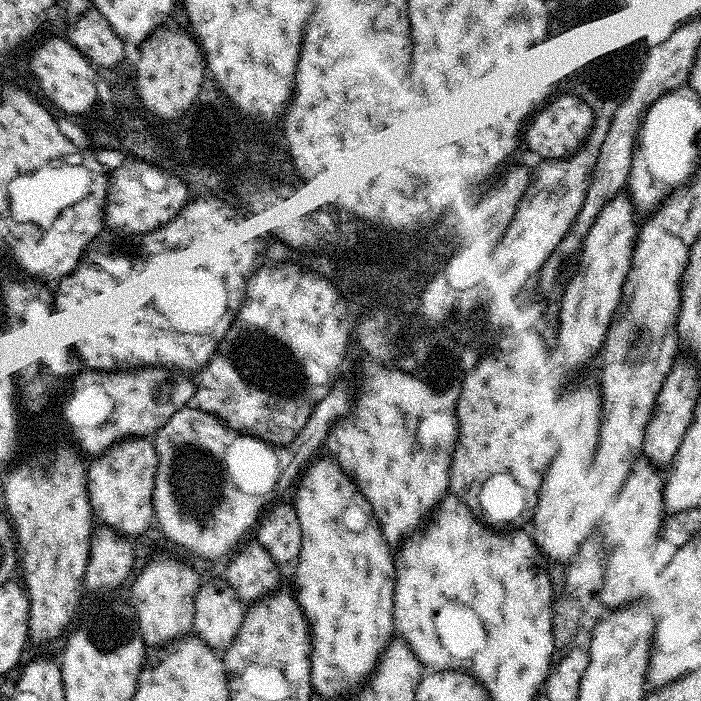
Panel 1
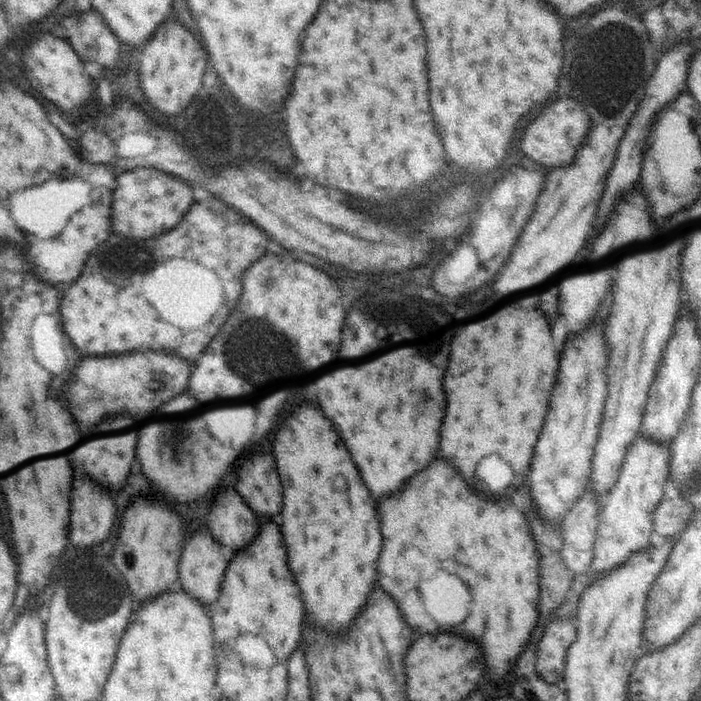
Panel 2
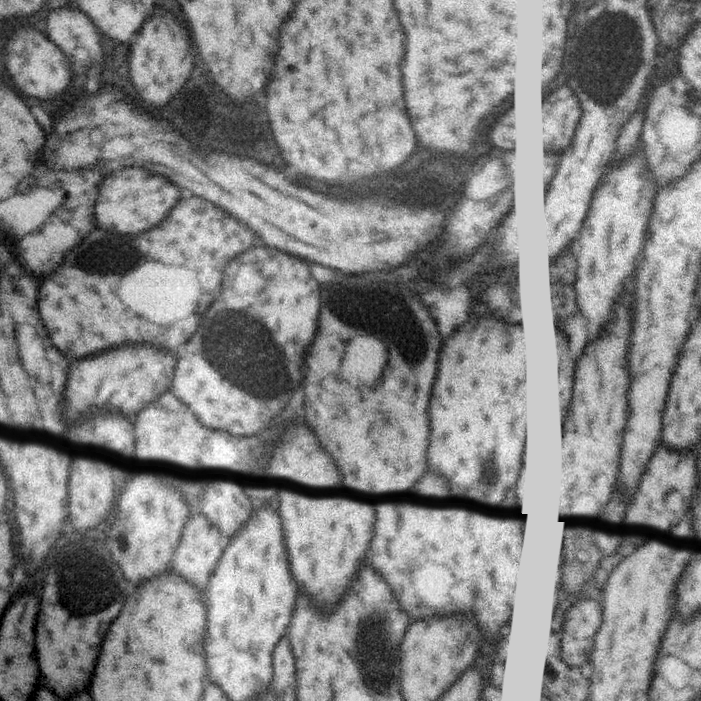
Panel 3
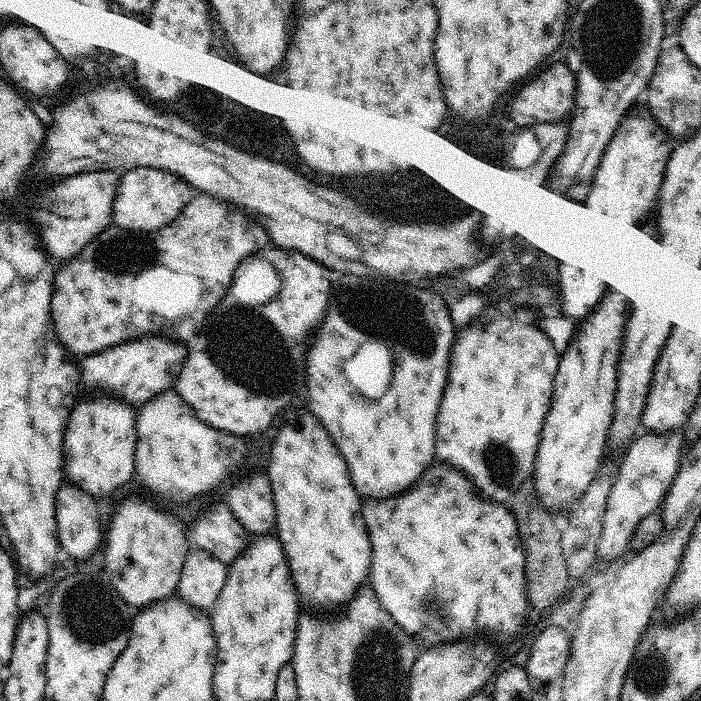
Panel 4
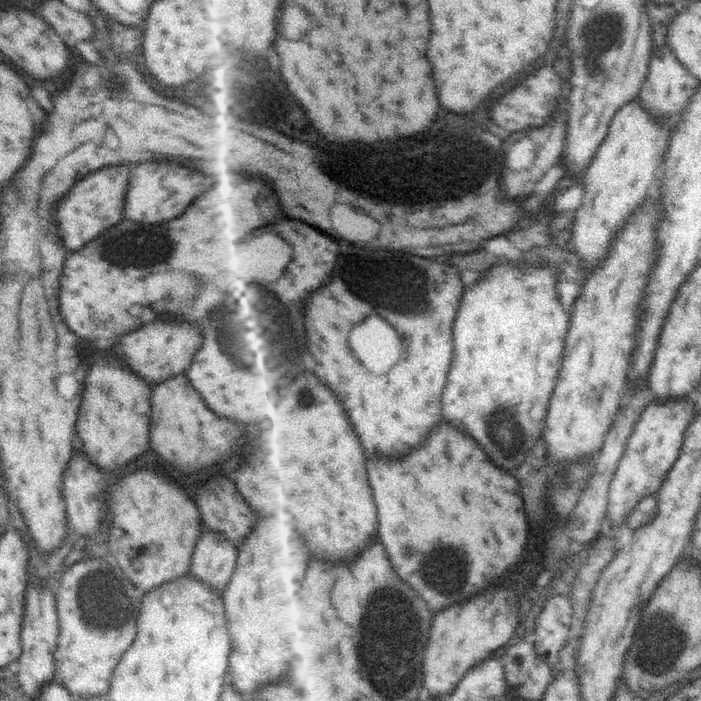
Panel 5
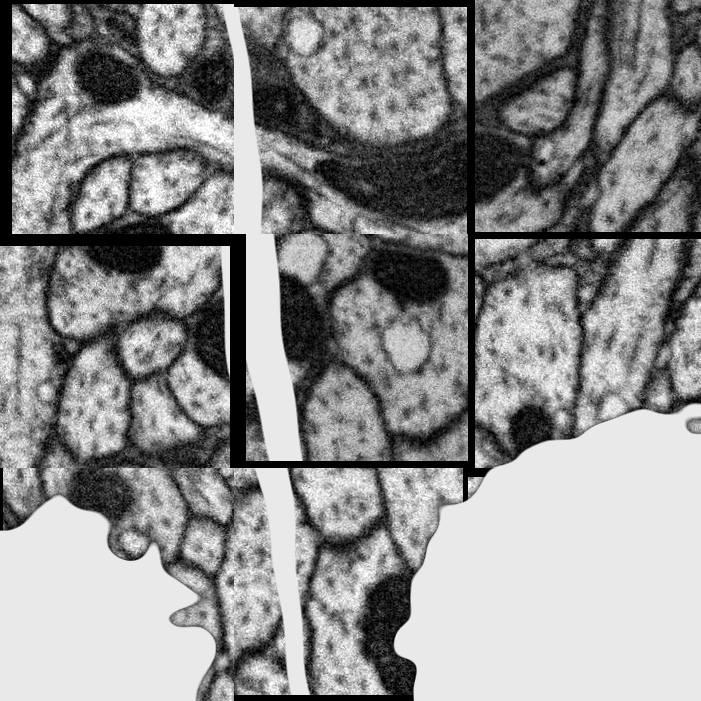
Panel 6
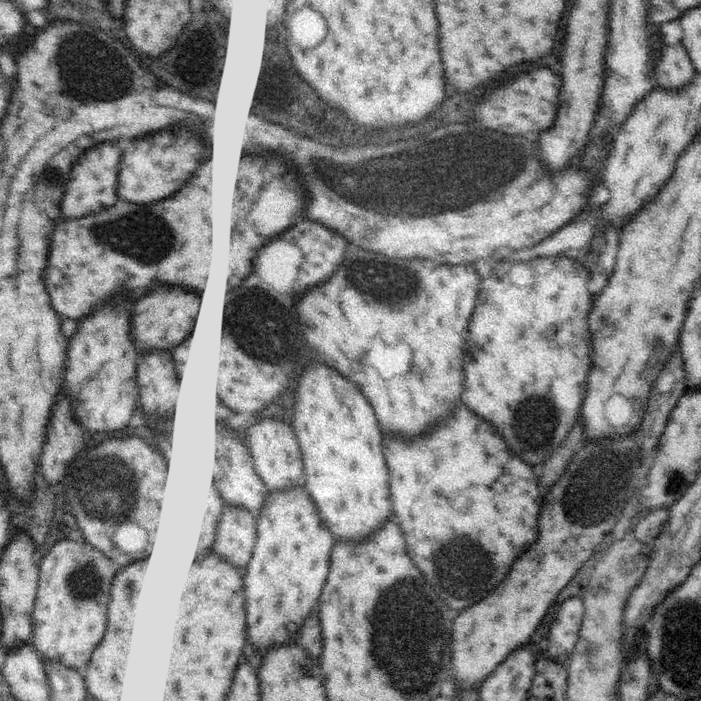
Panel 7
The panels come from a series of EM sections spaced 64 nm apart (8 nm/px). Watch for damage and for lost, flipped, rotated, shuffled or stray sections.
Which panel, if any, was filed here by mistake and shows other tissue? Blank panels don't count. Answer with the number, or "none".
none

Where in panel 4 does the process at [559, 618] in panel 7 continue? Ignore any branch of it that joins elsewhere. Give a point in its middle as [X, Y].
[551, 653]

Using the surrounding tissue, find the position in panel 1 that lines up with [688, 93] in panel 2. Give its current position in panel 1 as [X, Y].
[684, 82]

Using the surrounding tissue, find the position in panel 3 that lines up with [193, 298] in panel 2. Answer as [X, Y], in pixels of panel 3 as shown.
[173, 297]

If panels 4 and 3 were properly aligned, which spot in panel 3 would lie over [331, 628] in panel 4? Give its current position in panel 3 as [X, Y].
[329, 593]

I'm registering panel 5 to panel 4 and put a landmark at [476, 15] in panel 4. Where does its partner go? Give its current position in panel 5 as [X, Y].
[468, 21]

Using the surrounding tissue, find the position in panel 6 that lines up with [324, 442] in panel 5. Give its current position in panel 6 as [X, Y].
[352, 442]

